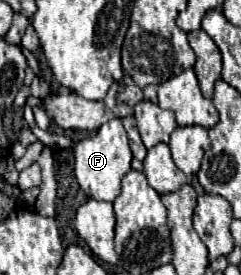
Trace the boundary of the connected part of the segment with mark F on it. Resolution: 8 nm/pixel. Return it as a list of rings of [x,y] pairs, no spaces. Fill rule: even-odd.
[[[120,119],[104,123],[94,137],[78,141],[74,145],[74,161],[76,161],[74,175],[80,189],[96,201],[114,201],[120,193],[120,181],[130,171],[130,161],[132,161],[128,137]]]

